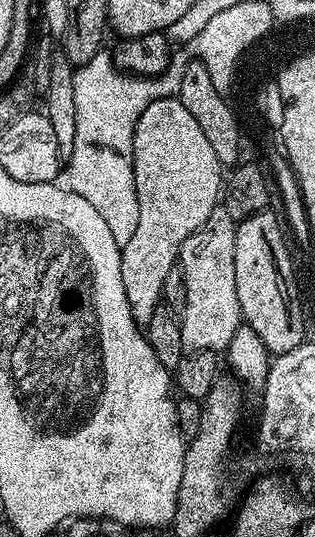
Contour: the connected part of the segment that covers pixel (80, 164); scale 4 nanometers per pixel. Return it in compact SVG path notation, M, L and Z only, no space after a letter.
M99 53L95 57L91 57L91 61L87 61L82 67L76 68L73 73L73 80L75 81L75 145L73 146L73 152L67 157L67 175L69 171L68 186L79 197L87 197L87 201L91 201L91 205L95 205L95 209L99 209L99 217L103 217L103 221L107 221L107 229L111 229L111 237L115 237L115 241L123 245L127 241L131 241L131 236L135 234L135 229L139 226L139 197L135 191L135 173L133 172L132 156L135 125L139 121L143 109L147 109L147 105L151 105L151 101L177 95L177 90L181 84L181 75L185 72L187 66L187 59L184 59L181 55L174 54L169 60L169 66L161 72L159 77L138 77L122 70L115 62L112 54L105 54Z

